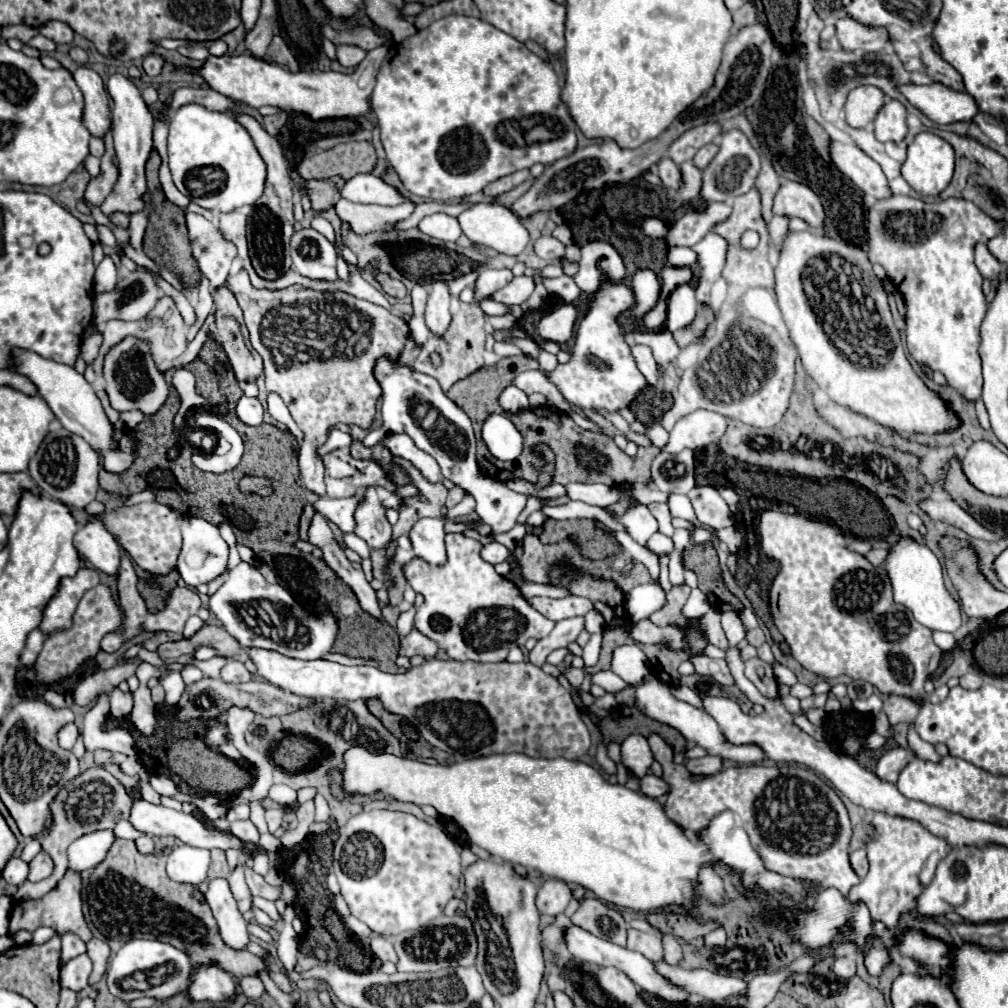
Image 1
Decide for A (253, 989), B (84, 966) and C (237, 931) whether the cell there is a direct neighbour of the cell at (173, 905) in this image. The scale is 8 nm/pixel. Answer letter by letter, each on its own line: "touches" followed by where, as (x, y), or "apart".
A: touches (247, 976)
B: apart
C: touches (219, 930)

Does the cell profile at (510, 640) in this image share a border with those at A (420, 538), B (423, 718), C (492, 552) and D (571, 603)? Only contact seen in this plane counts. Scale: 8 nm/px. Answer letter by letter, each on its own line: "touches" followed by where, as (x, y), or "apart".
A: touches (430, 563)
B: touches (475, 660)
C: touches (483, 557)
D: touches (539, 612)

